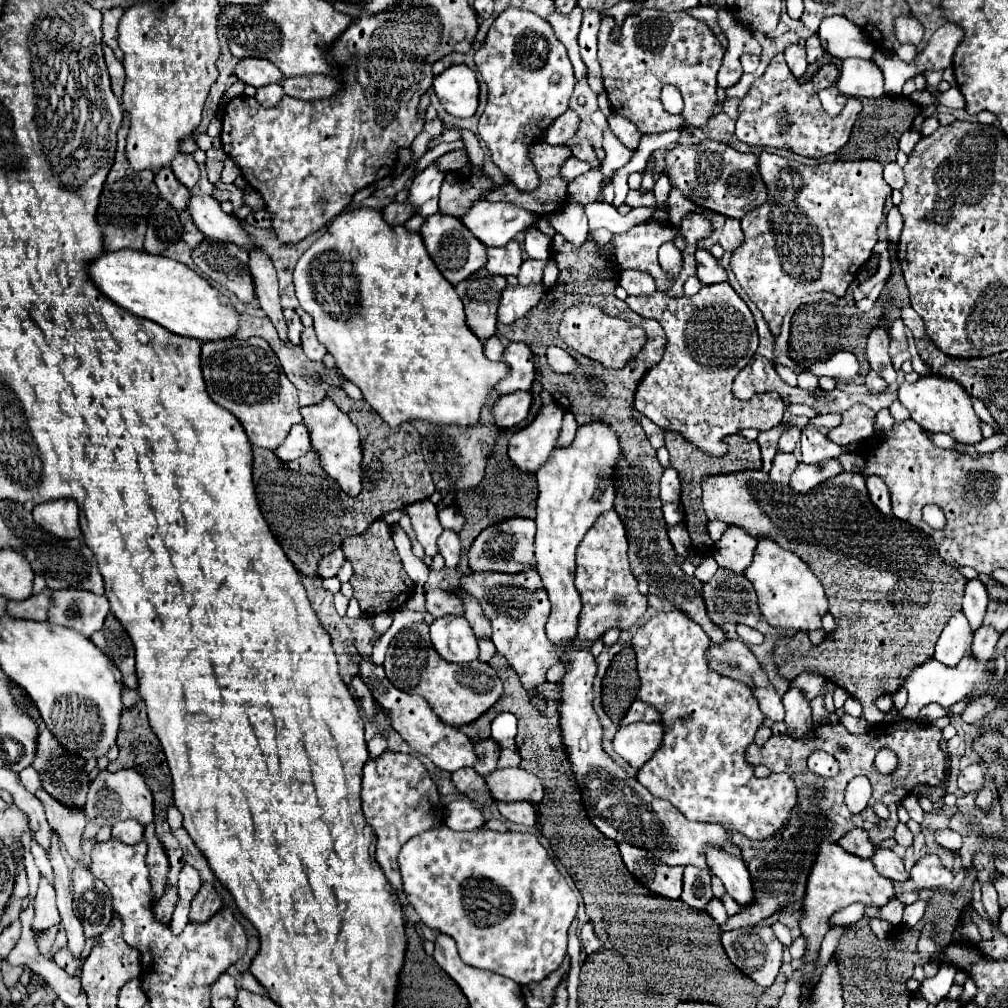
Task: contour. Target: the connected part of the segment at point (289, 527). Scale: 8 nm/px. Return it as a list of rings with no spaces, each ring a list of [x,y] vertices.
[[[340,387],[328,389],[328,399],[332,399],[360,431],[364,465],[364,489],[360,495],[348,497],[340,485],[320,469],[320,459],[314,451],[296,461],[280,461],[272,451],[254,447],[254,487],[262,515],[288,559],[308,579],[318,579],[316,565],[320,557],[340,549],[344,537],[364,533],[368,525],[382,515],[424,501],[436,491],[422,457],[420,433],[414,425],[388,427],[366,401],[350,399]]]

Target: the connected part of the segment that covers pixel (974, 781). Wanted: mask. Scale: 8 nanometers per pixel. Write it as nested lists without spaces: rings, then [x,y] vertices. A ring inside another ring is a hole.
[[[972,763],[960,771],[958,787],[964,793],[978,793],[982,789],[982,785],[984,785],[984,773],[978,763]]]

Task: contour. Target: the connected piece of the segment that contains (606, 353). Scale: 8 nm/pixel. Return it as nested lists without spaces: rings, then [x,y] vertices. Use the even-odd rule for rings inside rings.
[[[586,303],[564,311],[564,317],[560,323],[560,337],[570,349],[578,351],[584,357],[596,359],[602,365],[612,367],[612,369],[620,369],[624,365],[622,363],[624,353],[626,353],[626,357],[634,357],[645,343],[645,333],[642,327],[630,325],[628,321],[616,319],[616,317],[608,317],[596,305],[586,305]]]

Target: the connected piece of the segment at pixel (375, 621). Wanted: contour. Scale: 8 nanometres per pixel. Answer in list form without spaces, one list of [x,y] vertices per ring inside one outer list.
[[[384,613],[374,615],[374,617],[370,617],[370,623],[372,623],[372,627],[374,627],[376,637],[380,637],[380,635],[390,627],[390,623],[392,623],[392,615],[384,615]]]

